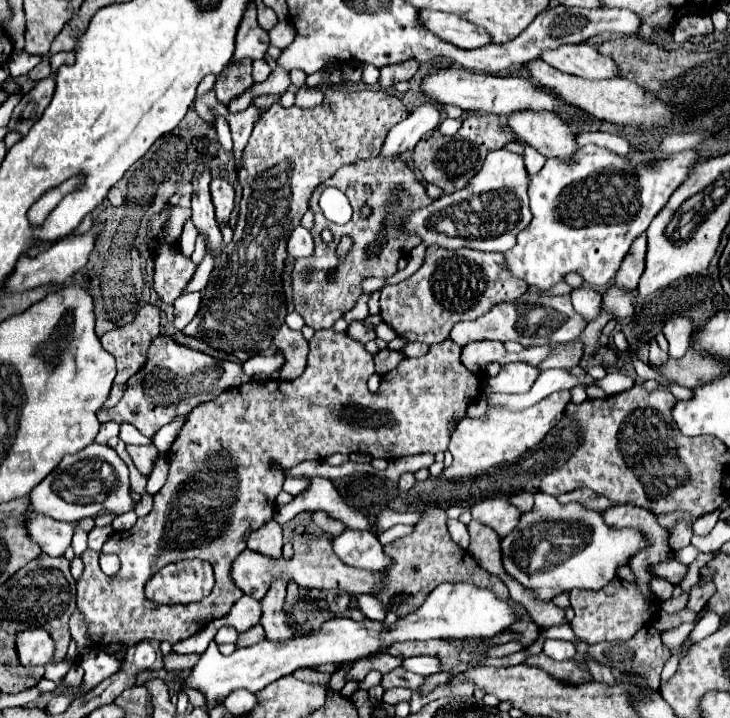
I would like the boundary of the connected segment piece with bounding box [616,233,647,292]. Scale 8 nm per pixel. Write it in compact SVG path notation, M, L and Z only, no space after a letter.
M644 233L632 244L632 254L628 254L628 258L624 258L624 262L616 274L616 286L624 288L626 292L636 290L640 274L645 270L646 251L647 236Z

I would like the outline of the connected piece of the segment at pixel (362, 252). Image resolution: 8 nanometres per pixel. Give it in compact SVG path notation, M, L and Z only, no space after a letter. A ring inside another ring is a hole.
M402 158L358 160L354 164L340 168L332 178L322 182L322 186L318 186L310 198L310 208L316 214L316 222L312 228L312 236L314 236L314 244L316 244L314 254L310 258L298 258L294 262L294 268L292 268L292 300L294 300L296 312L304 318L304 322L308 326L312 326L314 330L332 328L332 324L344 312L354 308L356 300L362 294L362 290L360 290L362 278L366 278L366 276L380 276L380 278L392 276L396 272L396 264L398 264L402 252L410 250L414 244L420 242L418 238L408 238L408 236L398 232L396 214L416 210L420 206L426 206L428 202L432 202L432 200L426 196L422 180L418 180L418 176L404 164ZM326 186L334 186L348 196L348 200L354 208L354 216L348 224L338 226L338 224L332 224L324 218L324 214L318 206L318 198L322 194L322 188L326 188ZM362 206L372 208L370 218L358 216ZM324 228L332 230L332 234L334 234L334 240L328 244L320 238L320 232ZM340 236L354 238L354 246L348 252L348 258L344 262L340 262L338 256L334 254L336 242L340 240ZM306 266L312 268L310 282L302 282L302 268L306 268Z

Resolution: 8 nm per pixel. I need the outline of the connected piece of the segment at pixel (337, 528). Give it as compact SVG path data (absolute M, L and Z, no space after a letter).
M312 512L312 522L314 522L322 532L326 532L326 534L330 534L330 536L338 536L338 534L342 534L344 528L346 528L342 522L338 522L338 520L330 518L328 514L322 514L322 512Z

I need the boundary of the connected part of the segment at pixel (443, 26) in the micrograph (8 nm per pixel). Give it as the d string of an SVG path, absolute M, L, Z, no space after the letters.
M420 10L420 22L424 24L426 30L430 30L444 42L450 42L458 48L480 48L490 44L488 34L484 34L480 26L474 26L472 22L464 22L462 18L456 18L452 14Z

